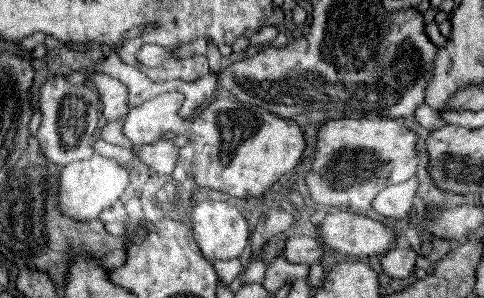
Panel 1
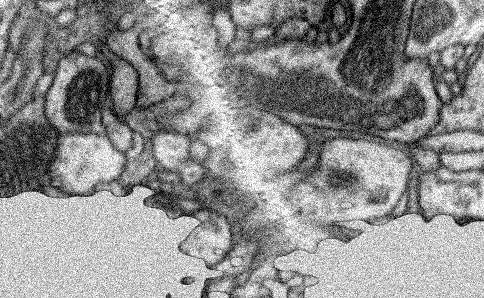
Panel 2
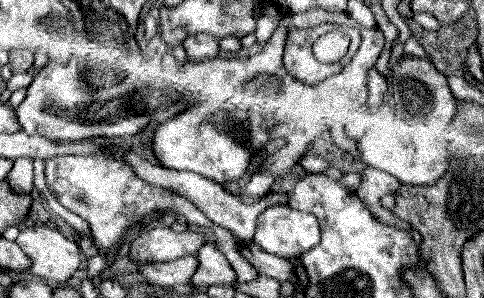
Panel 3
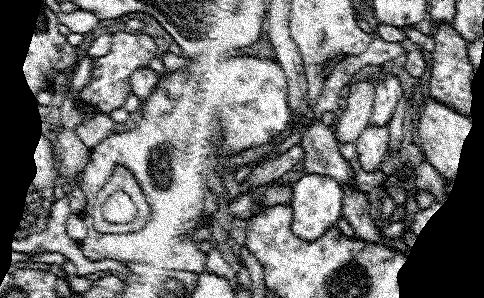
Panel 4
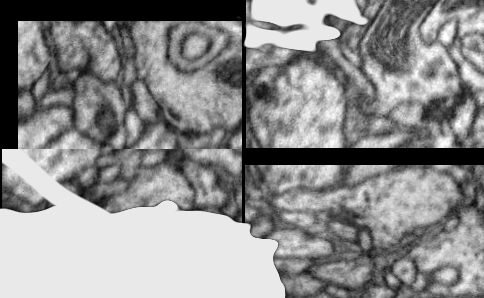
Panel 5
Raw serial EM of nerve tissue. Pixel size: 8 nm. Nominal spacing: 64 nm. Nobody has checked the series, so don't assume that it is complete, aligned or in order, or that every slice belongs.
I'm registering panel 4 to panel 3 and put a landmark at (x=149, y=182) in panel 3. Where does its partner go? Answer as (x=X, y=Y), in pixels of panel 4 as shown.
(x=302, y=68)

